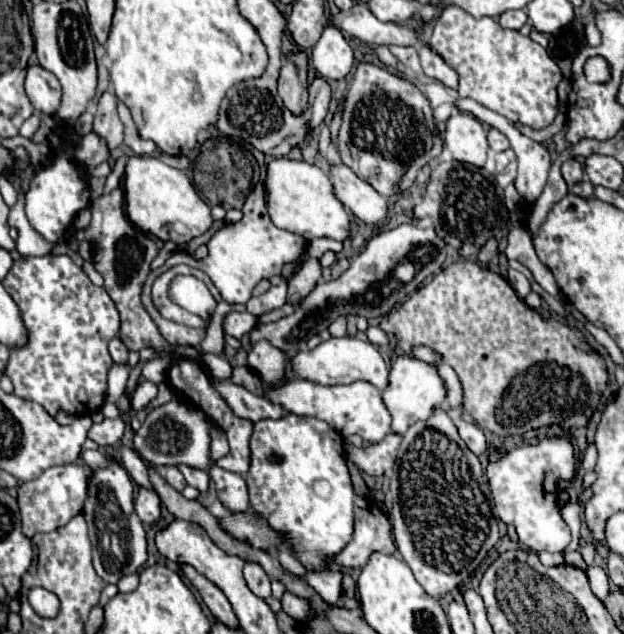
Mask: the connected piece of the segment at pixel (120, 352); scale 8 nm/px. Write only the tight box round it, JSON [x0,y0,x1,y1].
[110,337,128,363]

